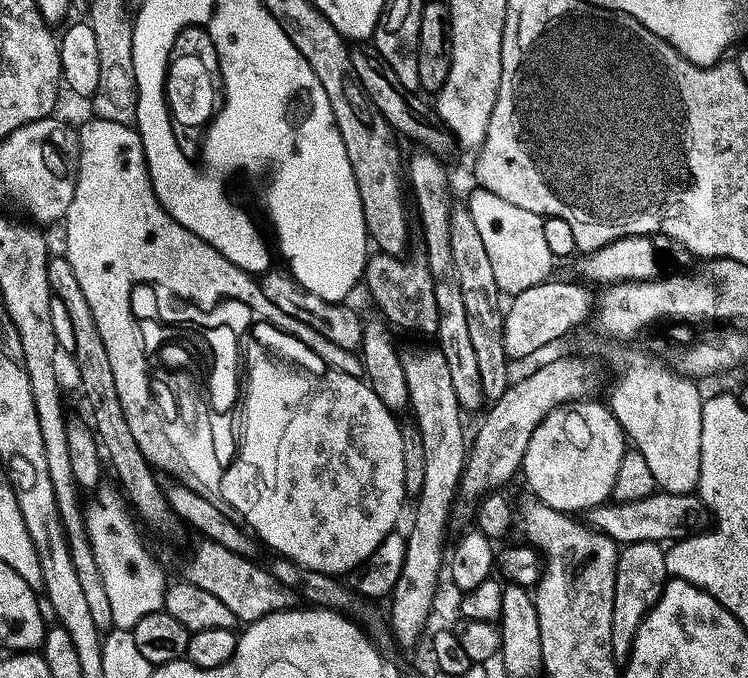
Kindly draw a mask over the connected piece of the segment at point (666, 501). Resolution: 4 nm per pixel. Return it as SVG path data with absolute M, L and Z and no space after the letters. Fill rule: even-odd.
M655 493L653 496L639 502L628 504L614 504L603 508L593 509L593 525L605 535L611 537L618 544L652 544L665 543L664 540L676 540L678 542L687 539L700 524L706 528L713 515L703 500L697 495L680 496L668 493Z

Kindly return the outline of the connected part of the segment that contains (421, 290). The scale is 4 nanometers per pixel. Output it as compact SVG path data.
M392 254L373 255L368 262L366 288L372 291L380 312L389 325L397 324L408 332L430 332L440 329L438 298L435 297L435 282L427 263L420 260L395 260Z

